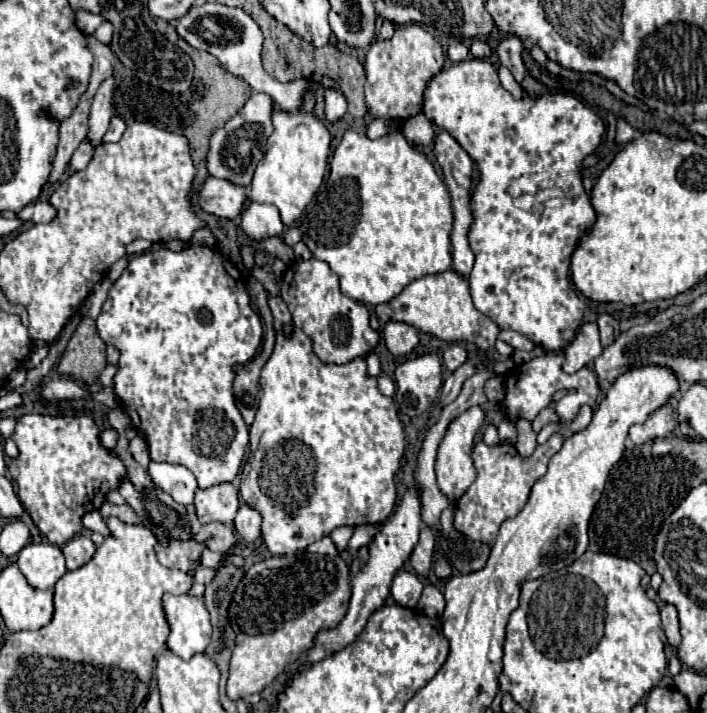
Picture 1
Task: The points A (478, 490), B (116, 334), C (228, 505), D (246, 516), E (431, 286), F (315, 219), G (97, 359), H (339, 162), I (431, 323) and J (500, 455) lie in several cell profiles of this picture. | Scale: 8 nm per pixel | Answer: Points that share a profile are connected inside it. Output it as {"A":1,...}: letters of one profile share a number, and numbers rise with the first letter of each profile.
{"A":1,"B":2,"C":3,"D":4,"E":5,"F":6,"G":7,"H":6,"I":5,"J":1}

